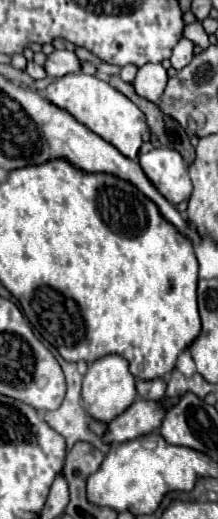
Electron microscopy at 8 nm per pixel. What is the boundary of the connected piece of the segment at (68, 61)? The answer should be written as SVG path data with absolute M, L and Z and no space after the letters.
M54 50L52 54L46 56L44 70L48 76L56 76L56 78L72 74L72 72L80 72L78 56L70 50Z

